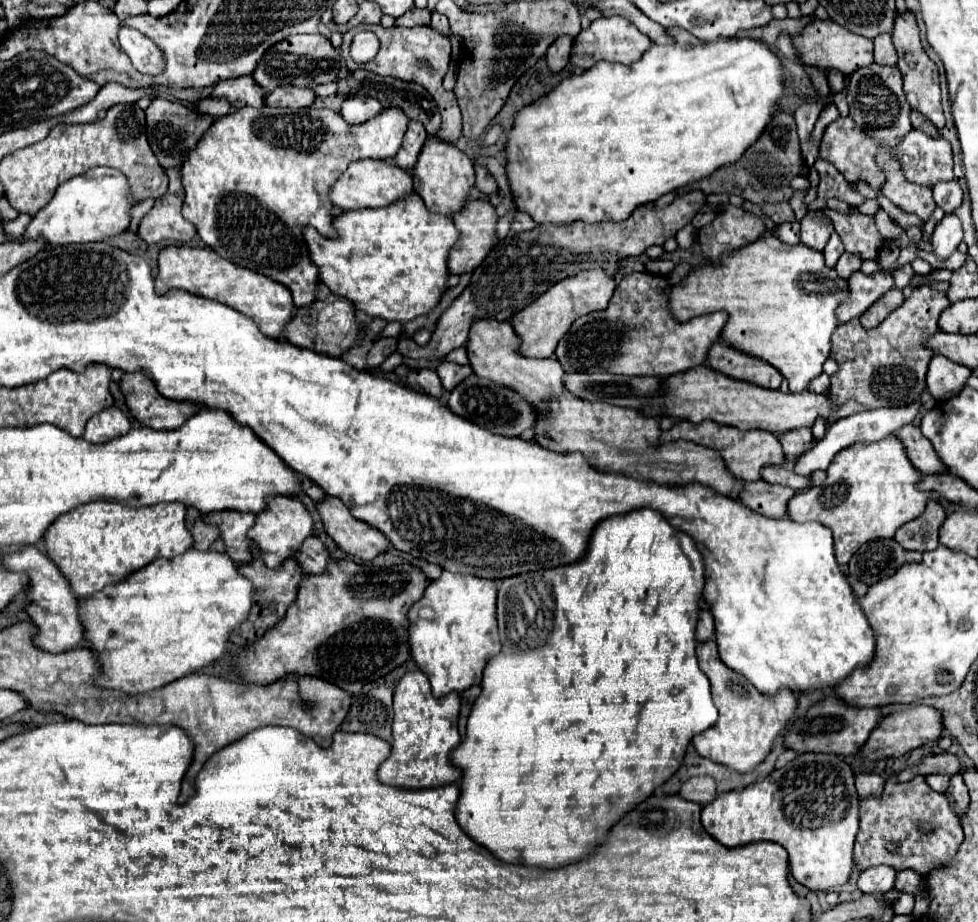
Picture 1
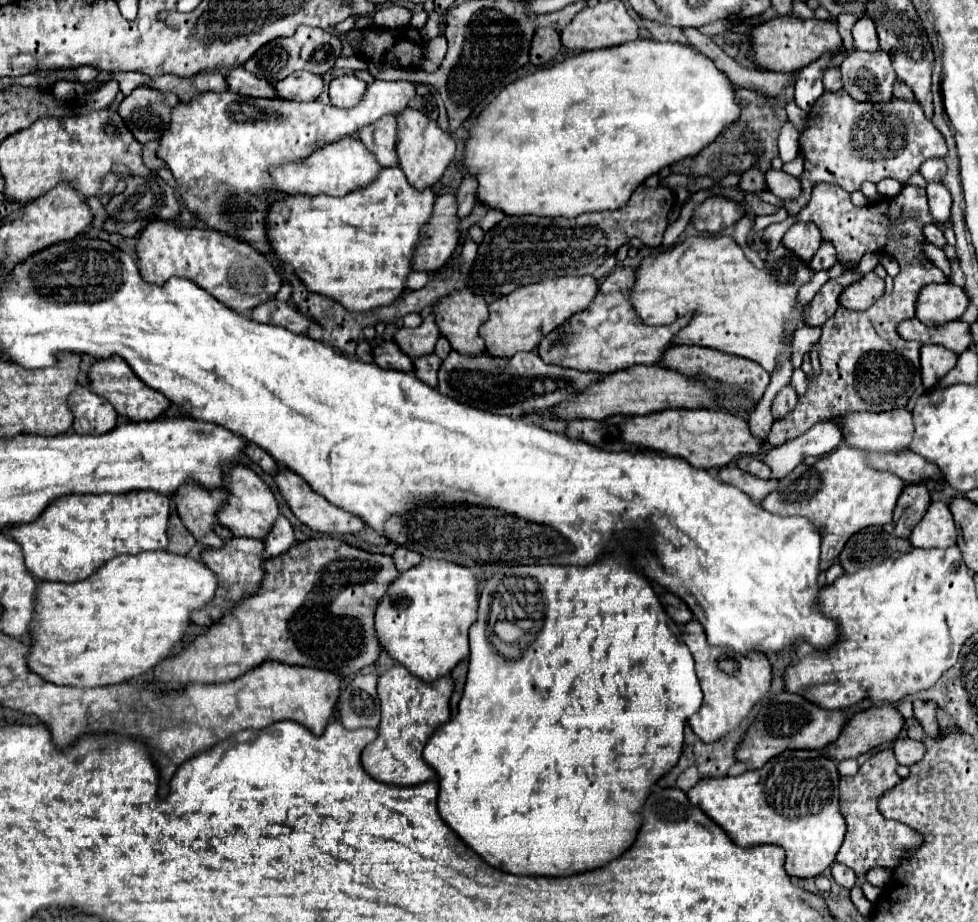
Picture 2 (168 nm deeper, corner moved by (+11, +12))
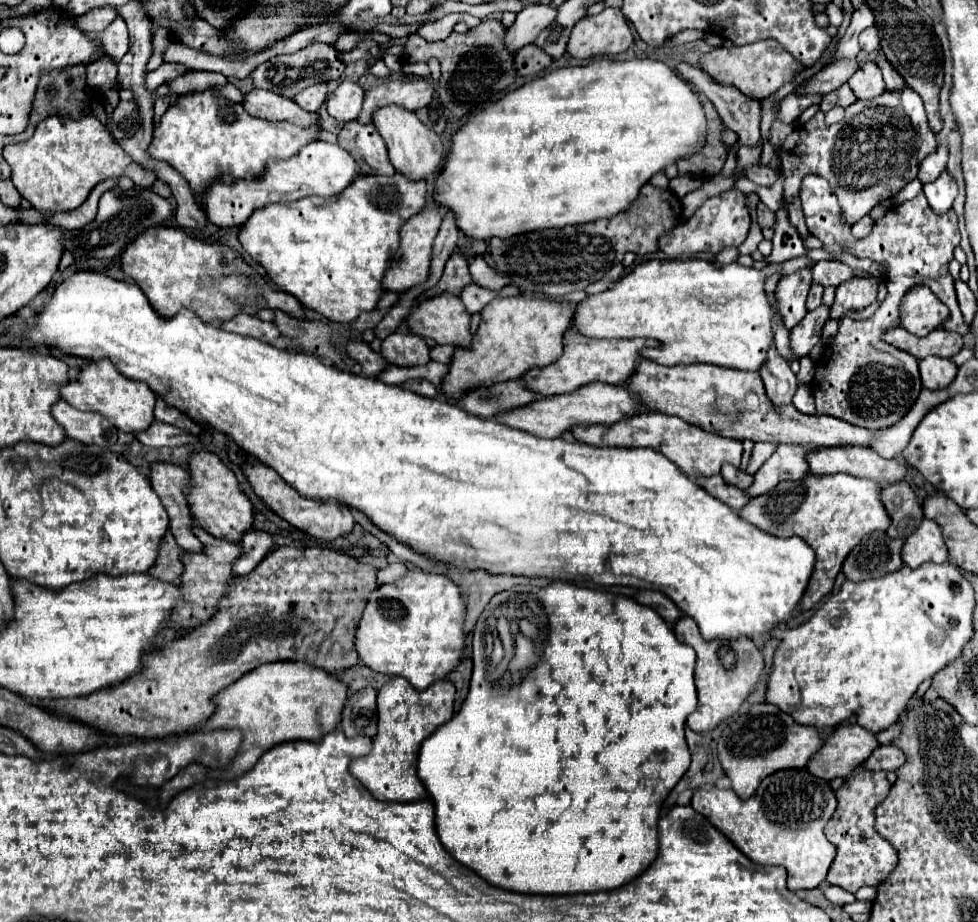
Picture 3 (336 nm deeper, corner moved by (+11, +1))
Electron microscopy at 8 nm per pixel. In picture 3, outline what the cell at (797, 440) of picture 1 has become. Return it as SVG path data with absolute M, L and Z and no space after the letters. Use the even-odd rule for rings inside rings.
M772 347L772 357L768 357L768 365L760 369L760 377L766 385L768 399L780 407L780 405L790 405L794 399L794 393L798 389L798 379L792 373L788 361L784 361L776 349Z

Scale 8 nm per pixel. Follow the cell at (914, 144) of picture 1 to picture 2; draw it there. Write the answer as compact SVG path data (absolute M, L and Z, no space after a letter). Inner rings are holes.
M840 90L824 92L808 112L806 128L800 134L800 152L804 154L804 172L798 178L802 192L784 202L790 216L796 216L808 204L814 182L832 182L846 192L860 190L864 182L878 184L884 178L894 178L904 184L920 170L922 162L946 156L946 140L924 116L916 100L856 102L846 90Z

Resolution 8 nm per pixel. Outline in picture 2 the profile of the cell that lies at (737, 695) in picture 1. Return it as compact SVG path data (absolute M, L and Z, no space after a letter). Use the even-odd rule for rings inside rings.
M692 620L684 624L682 638L688 644L694 660L696 660L696 672L698 680L704 692L704 702L696 714L690 716L690 726L698 738L704 742L714 742L722 738L724 734L732 732L750 712L750 708L768 694L770 680L772 680L772 668L764 654L748 654L744 658L742 654L736 654L734 650L728 650L726 646L708 646L706 634L698 620Z

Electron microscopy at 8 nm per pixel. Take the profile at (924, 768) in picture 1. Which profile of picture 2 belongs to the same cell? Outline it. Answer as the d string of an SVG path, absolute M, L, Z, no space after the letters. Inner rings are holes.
M898 738L894 742L892 750L894 750L898 764L906 764L906 766L916 764L924 756L924 744L920 744L918 740L912 740L912 738Z

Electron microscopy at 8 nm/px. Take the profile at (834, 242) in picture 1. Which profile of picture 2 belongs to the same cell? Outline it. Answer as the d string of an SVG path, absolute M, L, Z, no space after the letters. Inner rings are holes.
M822 242L822 246L818 248L818 252L814 254L810 266L812 272L820 272L820 270L830 270L836 264L836 254L834 254L834 246L828 242Z

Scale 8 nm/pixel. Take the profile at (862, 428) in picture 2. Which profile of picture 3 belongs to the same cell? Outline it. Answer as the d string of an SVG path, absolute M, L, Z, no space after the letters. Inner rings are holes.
M648 359L640 361L640 369L636 369L636 377L626 385L632 393L640 397L644 405L656 409L660 413L676 415L692 425L702 427L704 431L722 433L724 437L736 439L752 439L752 441L770 441L770 443L796 443L796 445L814 445L814 447L844 447L844 445L860 445L868 447L872 439L876 439L878 431L856 427L842 419L834 417L816 417L804 415L794 405L786 405L776 409L764 391L762 377L752 371L726 369L708 363L694 365L674 365L666 367L660 363L652 363ZM748 391L758 393L760 409L748 411L744 403L744 395Z

